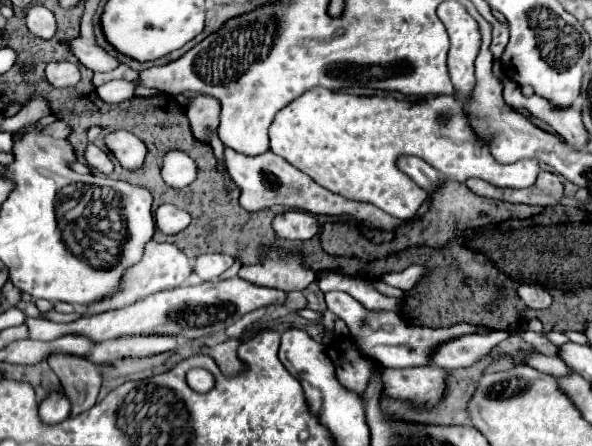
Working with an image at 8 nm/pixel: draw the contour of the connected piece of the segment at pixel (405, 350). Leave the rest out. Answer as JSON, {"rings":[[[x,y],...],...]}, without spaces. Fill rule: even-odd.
{"rings":[[[330,291],[326,293],[326,305],[328,309],[346,321],[352,337],[356,337],[356,341],[360,343],[360,349],[366,351],[370,357],[374,357],[376,361],[380,361],[386,367],[418,367],[418,365],[428,365],[432,363],[432,351],[442,345],[444,341],[452,341],[460,335],[468,335],[468,333],[478,333],[480,327],[476,325],[468,325],[468,323],[456,323],[448,329],[426,329],[426,327],[416,327],[406,323],[400,315],[396,313],[372,313],[366,311],[356,299],[352,299],[348,293],[344,291]]]}

